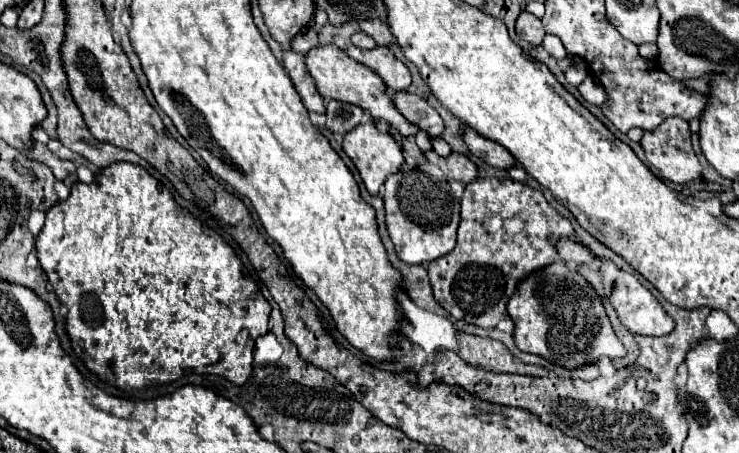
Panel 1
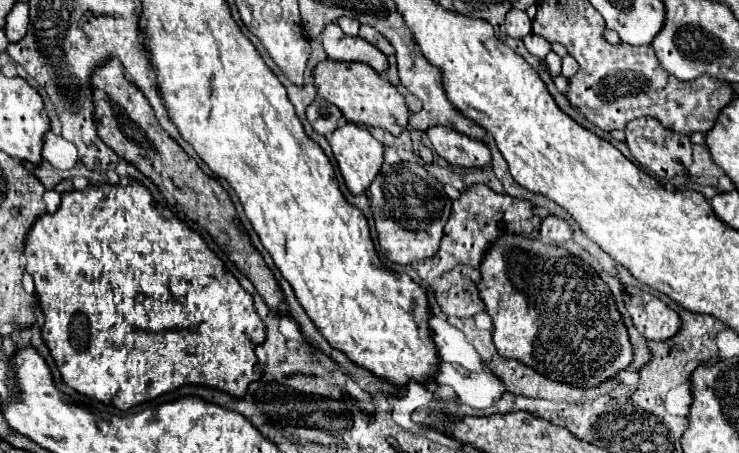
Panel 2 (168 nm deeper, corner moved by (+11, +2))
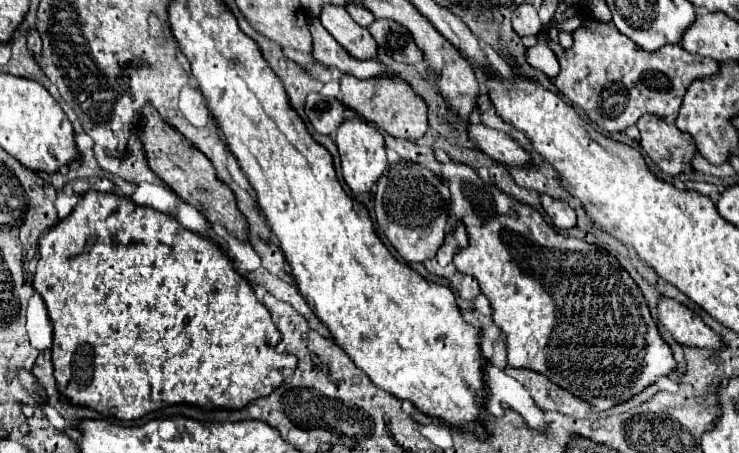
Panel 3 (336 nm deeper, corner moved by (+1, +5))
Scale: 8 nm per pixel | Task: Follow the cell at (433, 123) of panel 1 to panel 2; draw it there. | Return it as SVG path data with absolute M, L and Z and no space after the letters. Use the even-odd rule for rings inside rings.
M430 127L426 131L434 151L446 159L452 167L486 167L492 165L490 149L482 141L472 141L470 137L464 137L448 127Z

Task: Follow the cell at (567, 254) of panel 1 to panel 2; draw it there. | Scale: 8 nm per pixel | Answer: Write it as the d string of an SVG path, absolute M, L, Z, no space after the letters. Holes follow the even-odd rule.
M548 215L540 229L540 239L552 239L554 245L562 245L572 239L572 227L564 219Z

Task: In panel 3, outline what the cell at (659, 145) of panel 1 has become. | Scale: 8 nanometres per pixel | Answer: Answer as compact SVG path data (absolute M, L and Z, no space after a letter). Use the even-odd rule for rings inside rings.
M646 114L638 120L636 126L642 134L640 146L650 156L650 160L666 174L680 174L696 154L694 140L688 134L676 130L674 124L662 122L658 116Z

